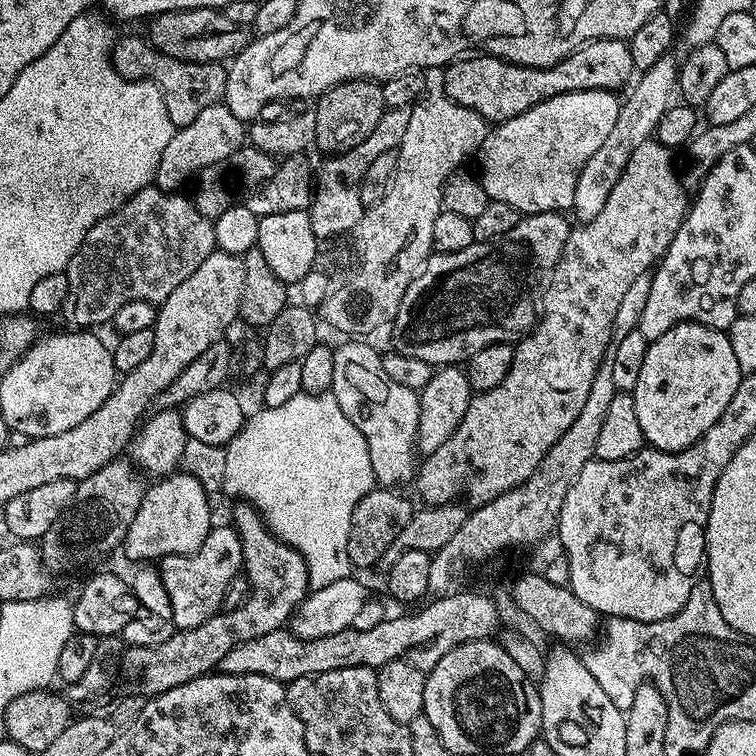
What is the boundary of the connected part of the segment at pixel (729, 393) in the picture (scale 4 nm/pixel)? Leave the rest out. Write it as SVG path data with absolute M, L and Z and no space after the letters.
M691 322L676 324L670 330L666 330L666 334L662 334L662 338L649 343L646 350L646 362L642 362L642 371L638 374L638 386L631 393L634 398L634 411L638 414L638 426L642 426L645 441L653 448L662 449L663 452L681 452L686 446L690 446L698 438L702 438L702 434L706 434L706 430L710 430L710 426L714 426L714 422L718 422L718 418L722 418L722 410L726 410L730 398L734 398L734 390L738 390L741 375L738 362L734 359L734 349L730 346L727 331Z

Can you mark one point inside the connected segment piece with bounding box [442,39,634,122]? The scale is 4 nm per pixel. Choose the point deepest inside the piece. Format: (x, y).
(497, 90)

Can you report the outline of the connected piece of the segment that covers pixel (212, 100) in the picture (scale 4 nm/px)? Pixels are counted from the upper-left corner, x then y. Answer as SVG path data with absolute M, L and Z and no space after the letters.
M143 35L124 36L115 41L112 48L112 65L119 76L128 80L154 80L164 95L166 110L170 114L173 129L185 128L202 114L202 110L221 103L226 94L227 67L223 63L199 64L170 58L152 47Z

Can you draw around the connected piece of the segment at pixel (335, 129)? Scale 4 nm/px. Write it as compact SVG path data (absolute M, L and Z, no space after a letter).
M347 80L341 84L336 84L330 90L326 90L320 96L315 97L314 104L316 104L314 105L315 147L321 148L324 154L354 150L354 146L358 146L358 142L363 142L374 131L374 126L378 126L378 122L386 110L380 84L375 80Z

